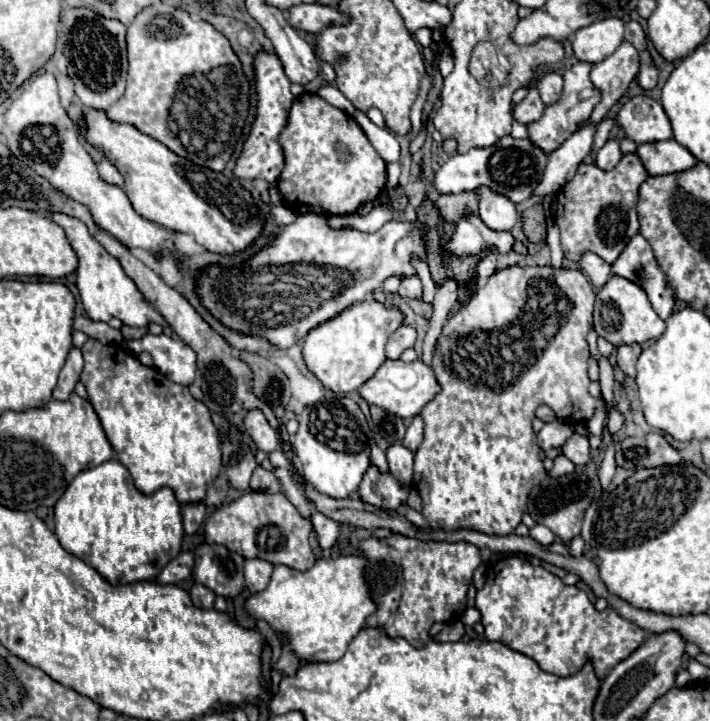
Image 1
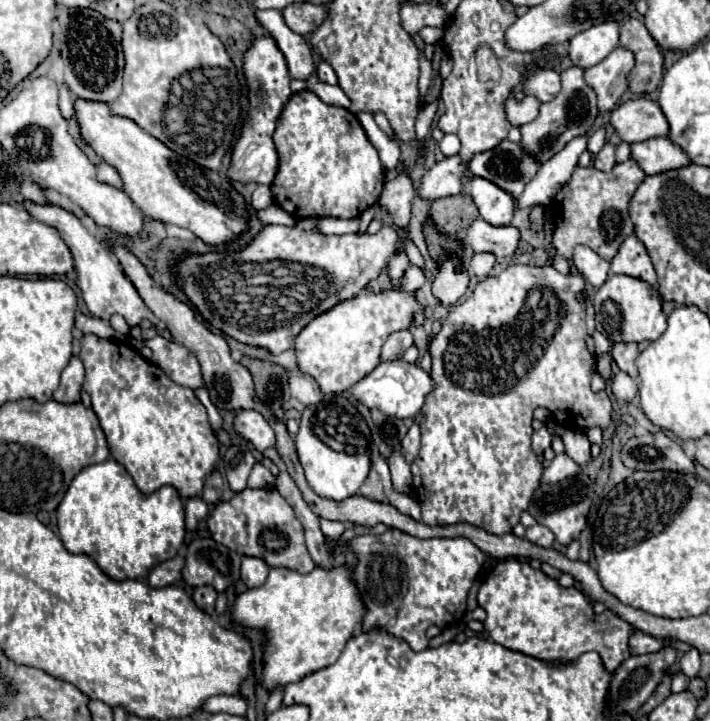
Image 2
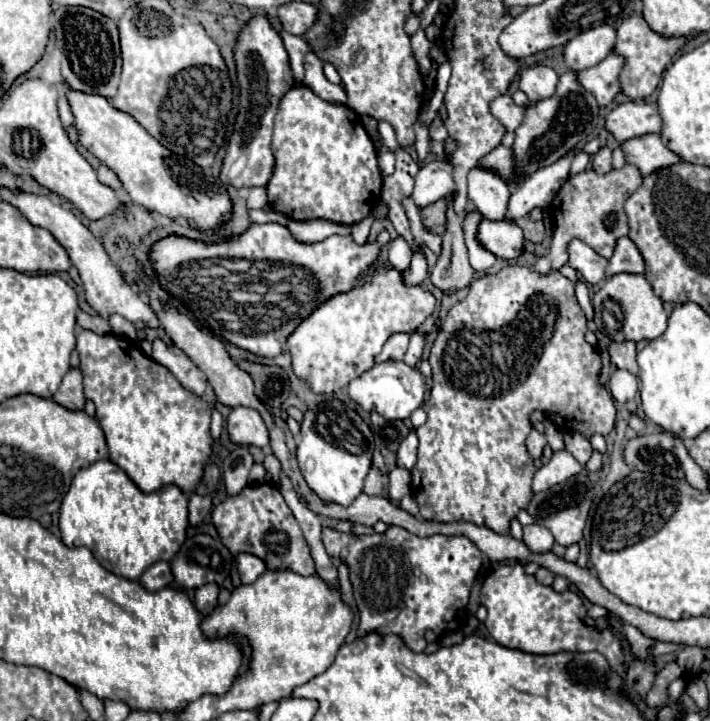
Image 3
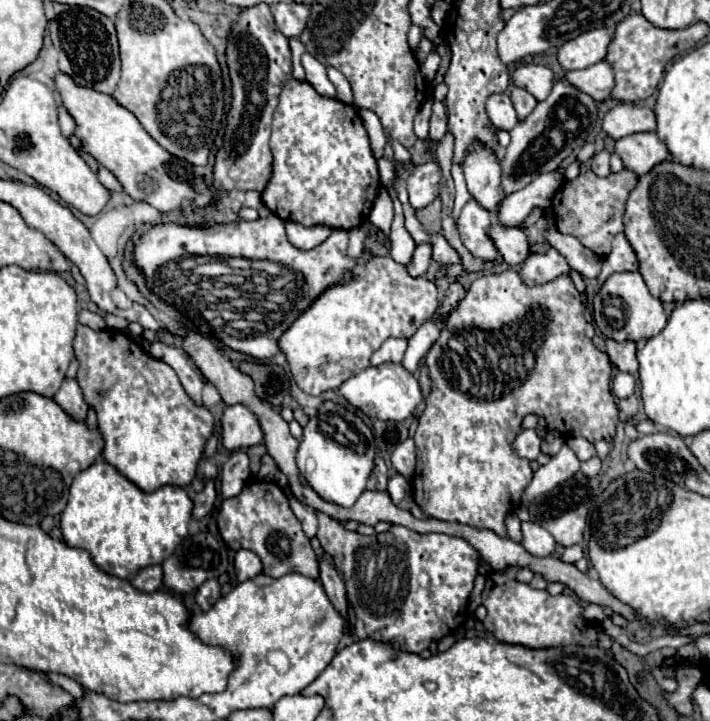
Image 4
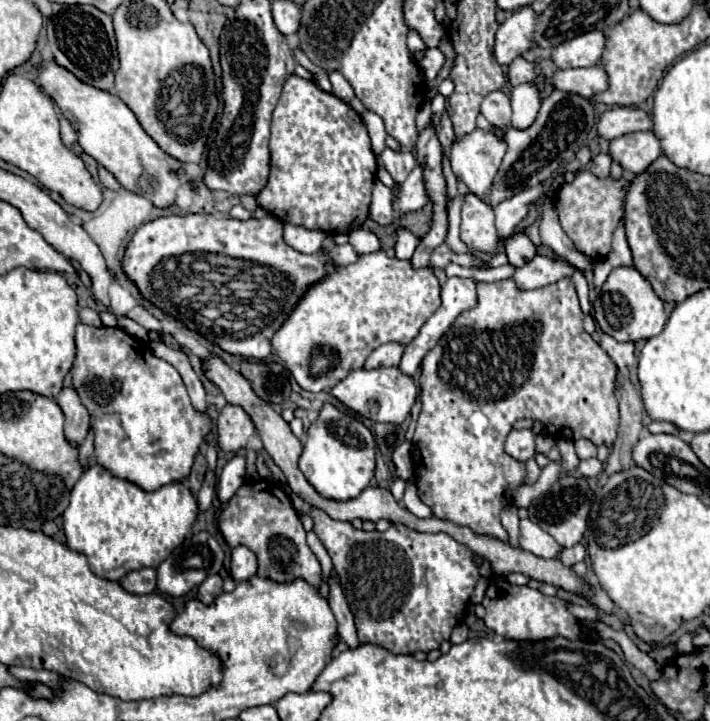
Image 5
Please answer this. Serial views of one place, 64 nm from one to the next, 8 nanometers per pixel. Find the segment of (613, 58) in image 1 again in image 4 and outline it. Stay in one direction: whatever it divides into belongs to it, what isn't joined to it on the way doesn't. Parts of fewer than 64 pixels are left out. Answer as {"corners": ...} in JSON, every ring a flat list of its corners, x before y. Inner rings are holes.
{"corners":[[604,60,590,66,590,68,584,68,584,70,566,72,564,80,568,80,568,84,572,84,580,92,592,96,598,102,608,100,608,96,610,96,610,92,614,88,612,66,608,62,604,62]]}

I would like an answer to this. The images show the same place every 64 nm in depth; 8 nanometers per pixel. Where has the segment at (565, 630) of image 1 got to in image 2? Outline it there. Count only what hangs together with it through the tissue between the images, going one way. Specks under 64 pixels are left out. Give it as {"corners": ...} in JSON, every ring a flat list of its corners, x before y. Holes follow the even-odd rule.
{"corners":[[514,558,500,562,490,572,486,582,482,584,482,588,478,592,478,604,488,614,488,618,486,618,488,622,484,620,484,626,490,632,490,638,496,644,502,644,502,646,506,646,510,650,534,656,538,660,566,664,566,662,576,660,584,652,596,650,602,656,606,670,614,672,630,656,628,638,630,638,632,626,628,622,618,618,610,610,606,610,602,614,594,614,590,602,586,600,586,596,580,590,576,590,576,588,560,588,556,580,544,576,540,570,530,568,528,562,520,562,520,560,514,560]]}

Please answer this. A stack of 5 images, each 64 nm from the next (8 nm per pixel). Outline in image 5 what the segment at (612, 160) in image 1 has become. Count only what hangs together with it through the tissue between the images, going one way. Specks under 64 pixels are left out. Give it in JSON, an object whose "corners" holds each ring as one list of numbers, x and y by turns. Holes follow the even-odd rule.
{"corners":[[598,154,592,162,590,162,590,172,594,174,594,176,598,176,598,178,608,178,608,174,610,174,610,164,612,164,612,160,610,160,610,156,608,154]]}

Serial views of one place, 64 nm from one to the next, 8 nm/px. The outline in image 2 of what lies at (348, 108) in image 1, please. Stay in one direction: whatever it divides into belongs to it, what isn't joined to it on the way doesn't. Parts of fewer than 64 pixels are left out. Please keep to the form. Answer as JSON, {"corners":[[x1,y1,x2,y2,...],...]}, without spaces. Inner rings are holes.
{"corners":[[316,72,312,76,308,76,306,80,306,88,312,90,322,102,326,104,332,104,332,106,342,106,342,108,350,108,350,100,348,96,342,92,340,86,330,86,326,82,320,82]]}

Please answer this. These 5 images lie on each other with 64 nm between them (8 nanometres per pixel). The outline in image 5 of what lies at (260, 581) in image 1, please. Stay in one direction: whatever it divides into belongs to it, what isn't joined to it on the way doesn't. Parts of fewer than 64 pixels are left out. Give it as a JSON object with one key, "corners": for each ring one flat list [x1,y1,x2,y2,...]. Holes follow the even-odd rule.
{"corners":[[236,546,232,550,232,558,230,558,230,574,236,582,242,582,242,580,248,580,256,574,258,570,258,562,256,562,256,556,244,548,244,546]]}

